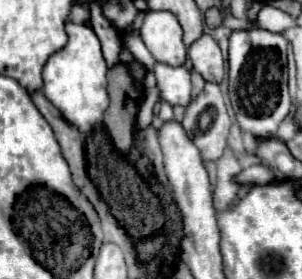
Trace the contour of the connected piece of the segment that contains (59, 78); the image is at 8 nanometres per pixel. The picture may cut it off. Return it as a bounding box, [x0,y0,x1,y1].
[42,25,108,133]

